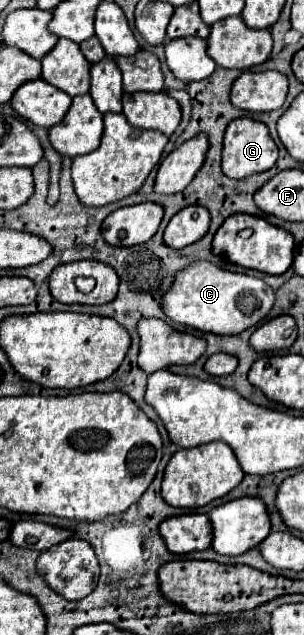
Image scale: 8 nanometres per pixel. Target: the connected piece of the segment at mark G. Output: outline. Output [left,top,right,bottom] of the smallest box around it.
[223,119,277,179]

